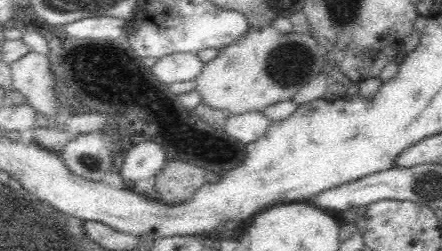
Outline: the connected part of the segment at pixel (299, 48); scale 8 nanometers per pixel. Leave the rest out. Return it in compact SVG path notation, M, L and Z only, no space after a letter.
M272 24L256 25L204 64L195 78L195 88L212 109L229 110L233 115L263 112L271 104L292 100L303 84L322 72L325 55L325 49L311 34L281 33Z

